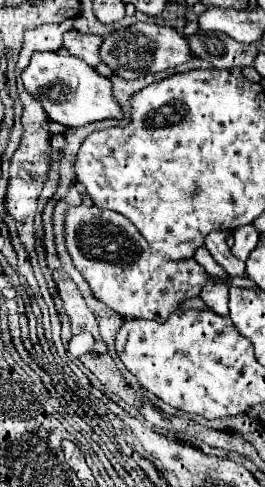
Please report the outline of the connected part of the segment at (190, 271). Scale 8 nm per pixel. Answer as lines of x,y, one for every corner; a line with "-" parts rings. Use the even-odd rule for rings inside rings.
69,207
65,213
65,241
75,267
87,279
93,293
125,319
167,321
185,299
197,297
207,271
195,259
165,261
151,253
135,225
117,211
97,207

